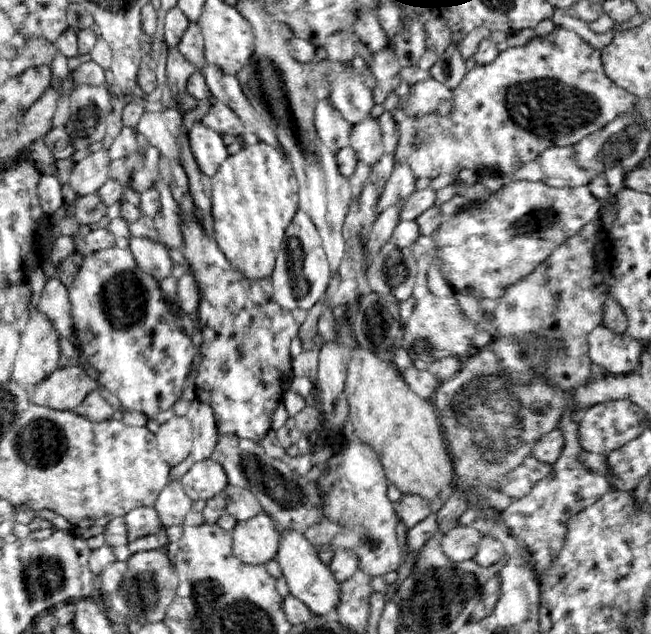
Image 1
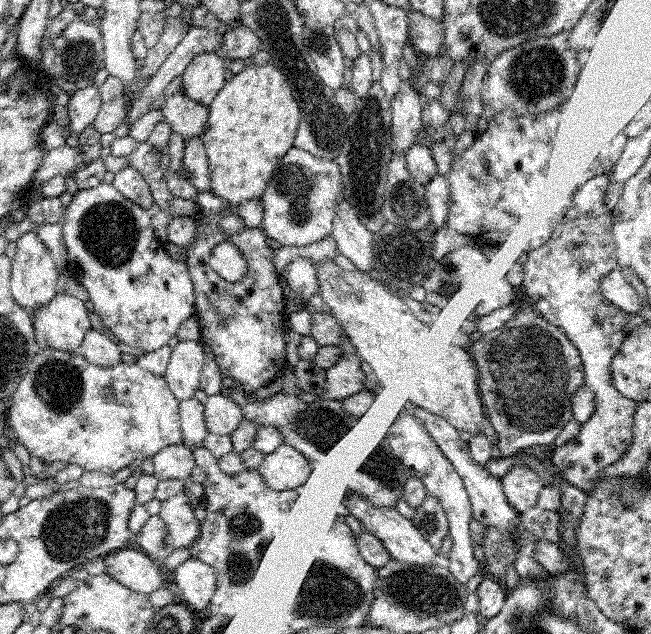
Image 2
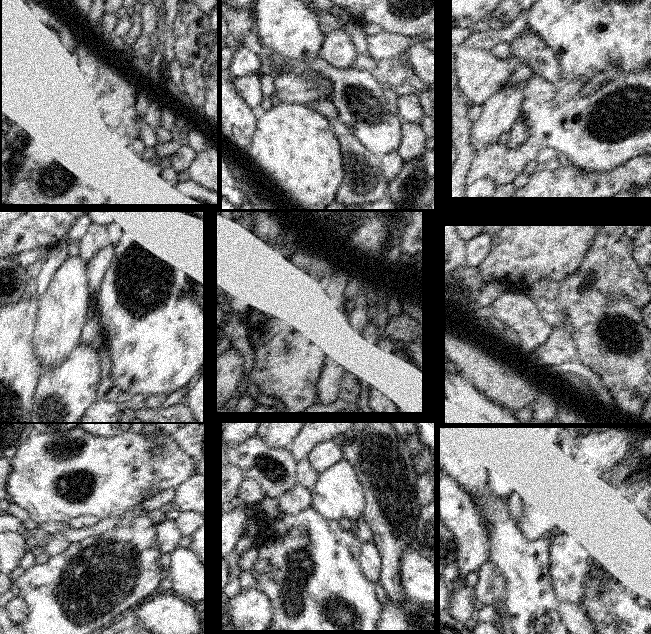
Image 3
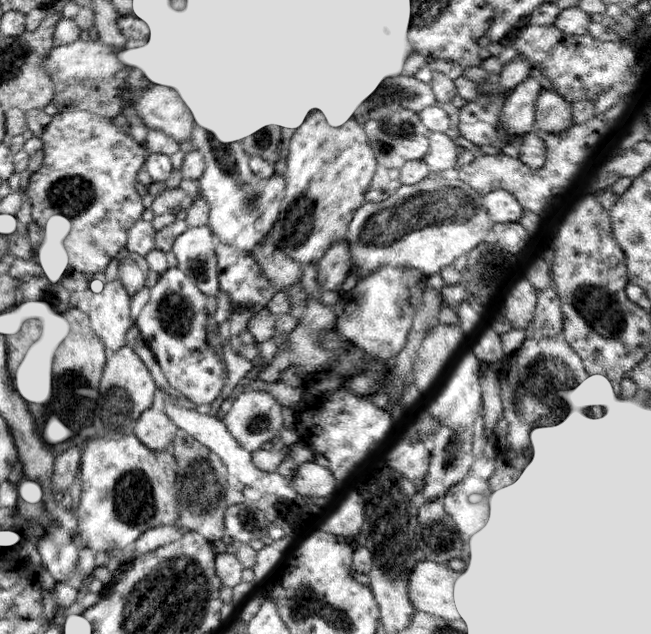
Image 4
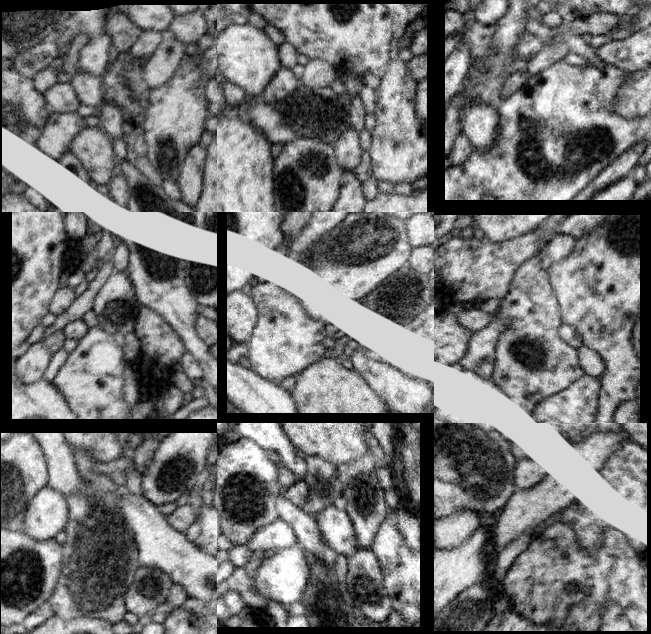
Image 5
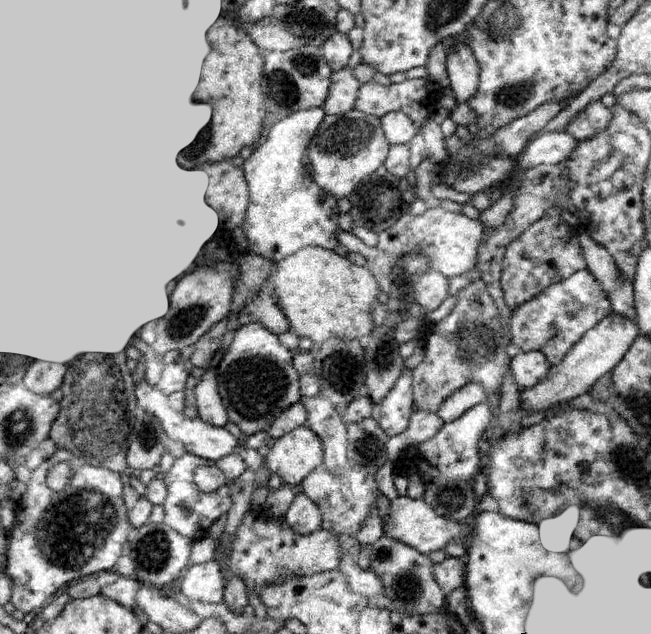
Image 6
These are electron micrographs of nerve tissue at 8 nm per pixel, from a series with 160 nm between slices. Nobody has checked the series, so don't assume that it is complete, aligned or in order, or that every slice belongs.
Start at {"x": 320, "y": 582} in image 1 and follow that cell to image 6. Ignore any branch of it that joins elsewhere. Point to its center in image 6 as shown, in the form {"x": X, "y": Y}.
{"x": 414, "y": 522}

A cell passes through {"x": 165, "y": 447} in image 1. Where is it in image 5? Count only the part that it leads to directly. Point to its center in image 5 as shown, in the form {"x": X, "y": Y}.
{"x": 182, "y": 457}

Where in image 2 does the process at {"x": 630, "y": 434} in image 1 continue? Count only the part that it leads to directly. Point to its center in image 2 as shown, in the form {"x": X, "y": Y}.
{"x": 648, "y": 360}

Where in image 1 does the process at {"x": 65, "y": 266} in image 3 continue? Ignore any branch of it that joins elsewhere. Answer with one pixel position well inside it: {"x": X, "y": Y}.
{"x": 40, "y": 356}

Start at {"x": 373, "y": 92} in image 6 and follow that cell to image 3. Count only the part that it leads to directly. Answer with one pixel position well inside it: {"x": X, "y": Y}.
{"x": 631, "y": 116}

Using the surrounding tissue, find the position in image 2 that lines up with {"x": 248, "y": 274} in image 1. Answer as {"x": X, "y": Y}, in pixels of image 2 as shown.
{"x": 234, "y": 205}

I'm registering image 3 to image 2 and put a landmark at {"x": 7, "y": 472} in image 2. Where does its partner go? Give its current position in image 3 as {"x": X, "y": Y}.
{"x": 17, "y": 531}

